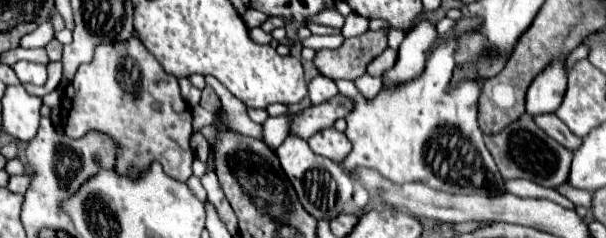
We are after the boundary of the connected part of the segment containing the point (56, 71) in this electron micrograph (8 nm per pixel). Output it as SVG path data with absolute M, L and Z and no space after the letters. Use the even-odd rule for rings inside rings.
M56 61L56 63L48 63L48 81L42 85L42 87L36 87L36 85L24 85L28 93L36 95L36 97L44 97L48 95L50 91L54 91L60 83L60 77L62 77L62 63Z

